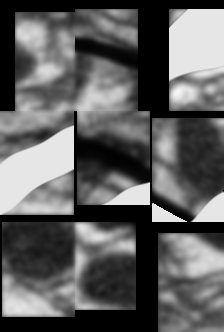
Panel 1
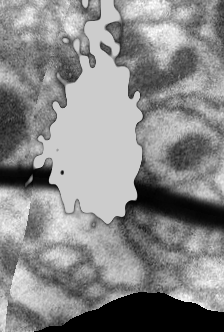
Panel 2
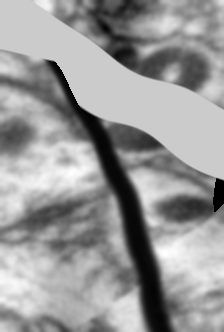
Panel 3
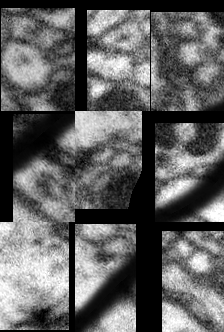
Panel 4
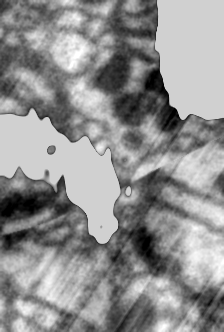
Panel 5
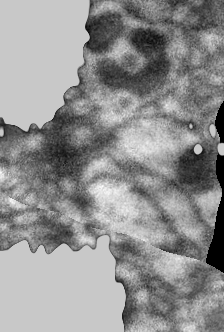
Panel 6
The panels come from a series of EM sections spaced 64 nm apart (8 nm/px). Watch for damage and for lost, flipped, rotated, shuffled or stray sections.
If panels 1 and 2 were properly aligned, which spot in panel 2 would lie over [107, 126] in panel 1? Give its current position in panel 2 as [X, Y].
[145, 25]

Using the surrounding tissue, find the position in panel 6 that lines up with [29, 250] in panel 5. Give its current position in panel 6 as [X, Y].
[6, 226]

